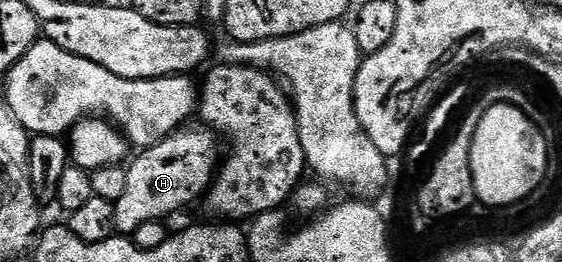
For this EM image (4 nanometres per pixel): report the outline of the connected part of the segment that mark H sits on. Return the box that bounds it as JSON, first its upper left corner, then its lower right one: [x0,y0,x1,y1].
[113,128,220,236]

